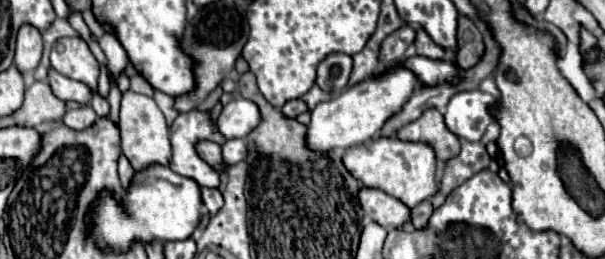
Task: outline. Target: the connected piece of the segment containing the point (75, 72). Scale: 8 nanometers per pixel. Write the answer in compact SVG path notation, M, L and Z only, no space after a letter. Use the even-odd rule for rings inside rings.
M60 38L50 54L52 68L60 74L86 84L92 90L90 106L98 116L106 116L110 112L108 100L98 94L98 74L100 64L90 52L88 44L82 38Z

